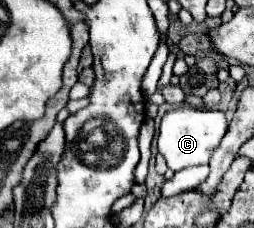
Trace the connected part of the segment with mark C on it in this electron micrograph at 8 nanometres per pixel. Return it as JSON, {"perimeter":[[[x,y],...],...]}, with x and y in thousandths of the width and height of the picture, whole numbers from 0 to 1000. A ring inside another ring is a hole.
{"perimeter":[[[705,469],[673,478],[642,504],[626,548],[626,601],[618,645],[626,671],[650,689],[665,741],[713,750],[752,724],[815,724],[839,662],[862,645],[886,575],[894,575],[894,504],[878,487],[815,487],[815,478],[752,478],[752,469]]]}

